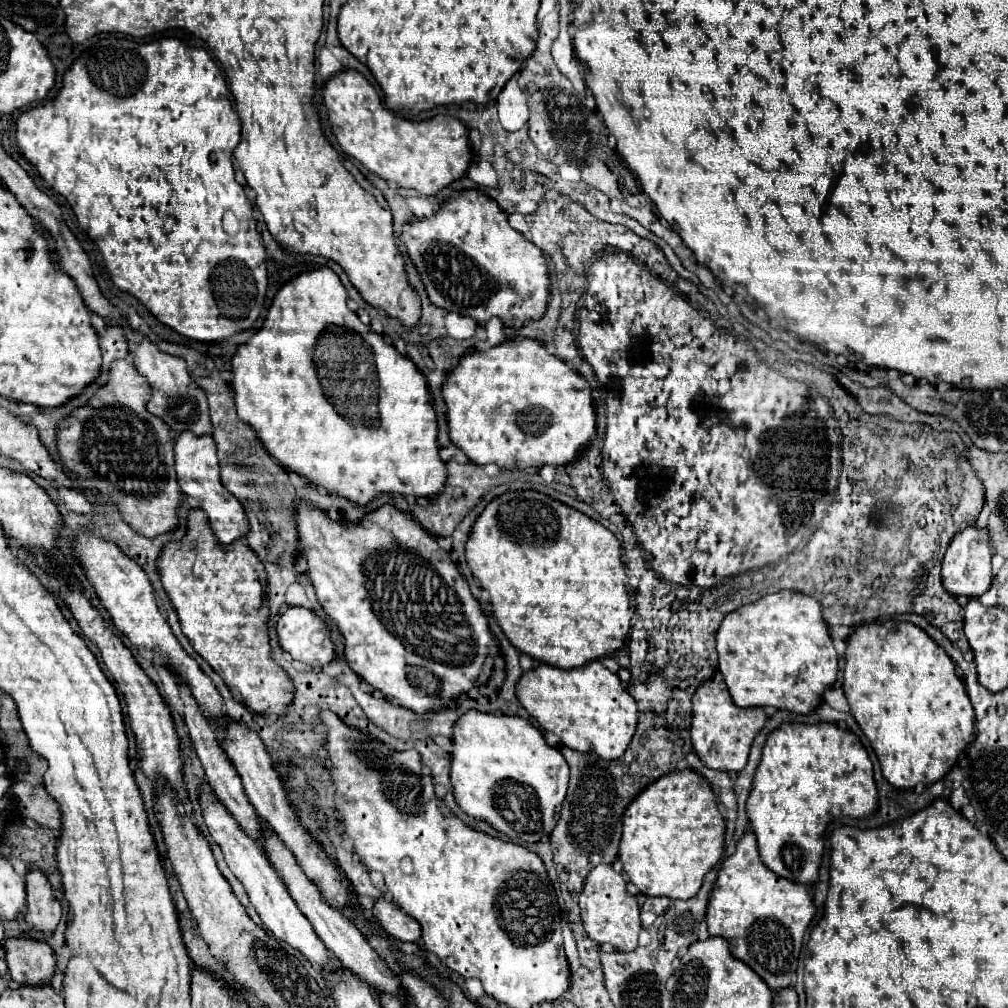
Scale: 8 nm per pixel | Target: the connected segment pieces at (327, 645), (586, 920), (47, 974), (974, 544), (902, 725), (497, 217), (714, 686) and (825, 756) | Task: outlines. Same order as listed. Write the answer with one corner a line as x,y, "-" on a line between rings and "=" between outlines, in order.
289,607
277,621
277,635
283,651
315,669
331,663
335,657
325,621
309,609
=
597,865
585,881
583,893
579,897
583,927
589,939
597,941
599,945
611,943
619,951
633,951
637,947
637,935
641,931
639,919
639,903
627,891
627,883
621,873
615,873
611,865
=
9,937
3,943
5,961
13,981
21,985
41,985
51,979
57,969
53,949
37,939
=
973,525
957,533
941,563
941,581
945,591
953,597
981,597
991,587
991,577
991,545
987,541
987,531
979,531
=
887,621
883,625
865,623
855,627
855,633
847,643
843,675
843,691
851,713
869,739
883,777
893,787
913,789
919,783
931,785
943,779
943,775
957,763
961,751
975,741
975,713
965,685
955,673
955,663
913,623
=
477,189
453,193
451,199
433,217
405,225
401,239
407,245
411,261
419,269
429,299
437,307
467,315
481,325
487,323
491,317
499,317
505,327
515,329
523,327
527,321
537,321
545,315
551,283
543,251
527,241
521,233
517,233
507,223
507,215
485,193
=
707,681
701,685
701,691
693,697
693,723
691,723
691,741
697,757
709,769
721,771
741,771
747,765
749,749
755,735
765,727
767,715
761,707
741,709
733,703
729,689
721,681
=
783,723
779,731
769,735
763,747
763,757
755,773
753,791
747,801
747,813
759,843
761,861
773,873
793,883
813,885
819,879
827,825
841,817
865,819
877,811
877,805
879,795
873,779
873,765
857,735
853,735
851,731
843,731
831,723

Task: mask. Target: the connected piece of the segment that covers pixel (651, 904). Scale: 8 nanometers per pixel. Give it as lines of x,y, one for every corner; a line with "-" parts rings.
647,897
643,903
645,911
653,911
655,915
661,915
669,907
671,899
669,897

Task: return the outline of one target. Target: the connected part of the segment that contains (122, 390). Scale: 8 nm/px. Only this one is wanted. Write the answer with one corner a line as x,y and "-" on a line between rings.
121,359
115,361
109,373
109,383
99,387
95,397
83,407
75,409
73,415
65,421
65,429
57,433
57,451
61,455
61,463
69,469
71,475
77,479
91,479
93,491
97,491
103,499
113,501
121,511
123,521
127,521
137,533
155,539
161,533
169,533
179,525
179,507
185,499
177,475
175,475
175,433
169,429
167,423
157,419
147,411
149,401
149,383
143,379
135,365

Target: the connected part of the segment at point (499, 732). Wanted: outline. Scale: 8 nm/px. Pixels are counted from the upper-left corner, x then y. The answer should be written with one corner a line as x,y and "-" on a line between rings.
469,711
455,723
451,759
451,781
455,787
455,799
469,817
485,821
499,833
505,833
511,839
523,839
527,843
537,843
551,835
559,821
561,805
567,793
569,765
559,749
545,743
545,737
539,733
539,729
535,729
521,717

